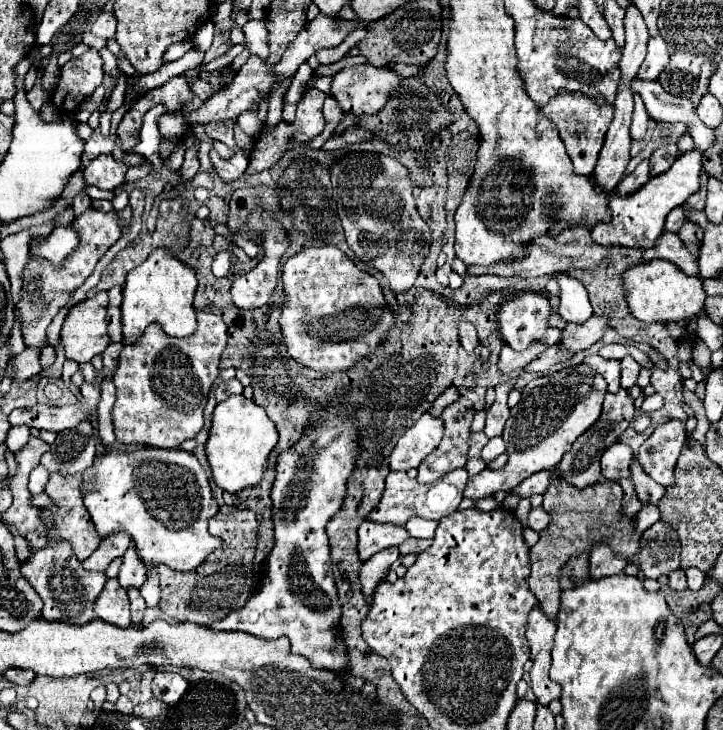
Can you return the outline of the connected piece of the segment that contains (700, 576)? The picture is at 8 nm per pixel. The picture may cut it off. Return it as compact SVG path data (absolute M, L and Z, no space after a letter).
M691 567L685 571L687 573L687 587L689 589L699 589L705 581L705 573L701 573L697 567Z

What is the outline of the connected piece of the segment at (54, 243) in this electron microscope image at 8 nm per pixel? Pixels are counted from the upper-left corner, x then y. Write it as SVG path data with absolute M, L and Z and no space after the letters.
M71 225L55 227L53 233L43 243L33 243L33 253L49 259L53 265L59 265L75 247L79 245L79 235L71 229Z

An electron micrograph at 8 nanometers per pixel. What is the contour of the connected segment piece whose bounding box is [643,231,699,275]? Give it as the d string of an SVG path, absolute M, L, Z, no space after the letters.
M663 231L663 235L657 239L657 243L643 251L643 261L651 261L651 259L667 259L667 261L675 263L687 275L699 275L697 259L687 251L685 243L679 239L677 233Z

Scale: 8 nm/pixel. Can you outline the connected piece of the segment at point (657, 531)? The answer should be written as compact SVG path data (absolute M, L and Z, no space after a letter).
M655 523L639 539L637 563L647 579L659 579L679 567L681 543L667 523Z

